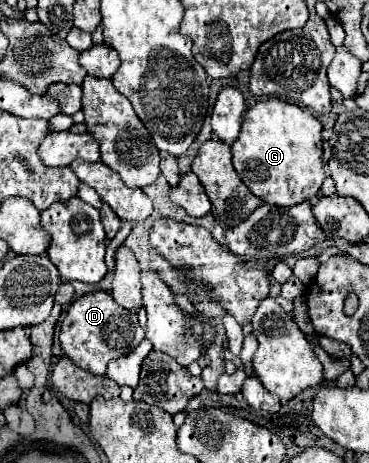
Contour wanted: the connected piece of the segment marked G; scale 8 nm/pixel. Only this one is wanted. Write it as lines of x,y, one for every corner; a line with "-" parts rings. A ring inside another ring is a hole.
278,98
260,100
244,112
242,128
232,148
232,164
240,180
262,202
274,206
294,206
318,196
326,178
322,162
322,124
300,106

